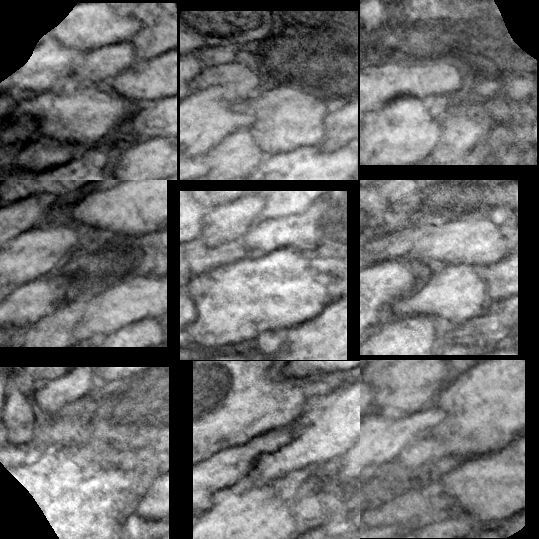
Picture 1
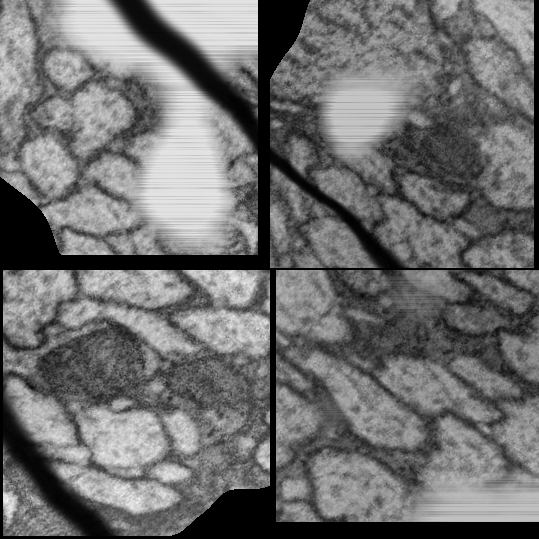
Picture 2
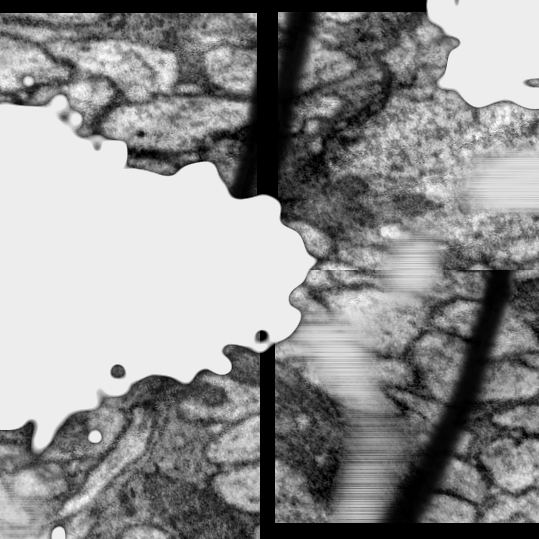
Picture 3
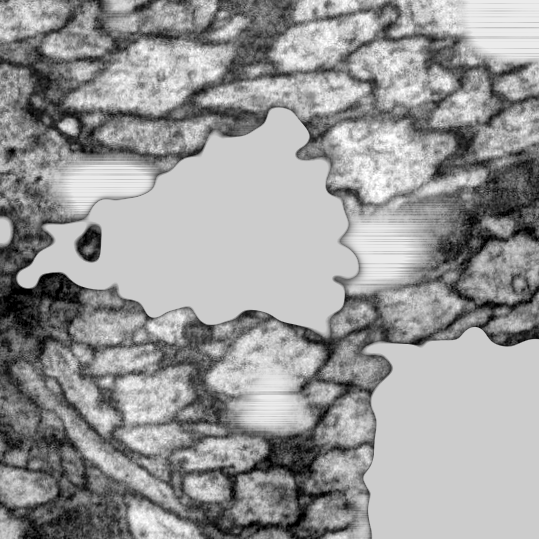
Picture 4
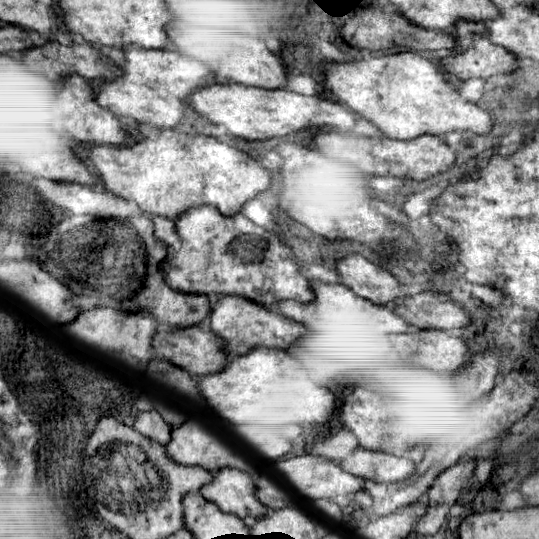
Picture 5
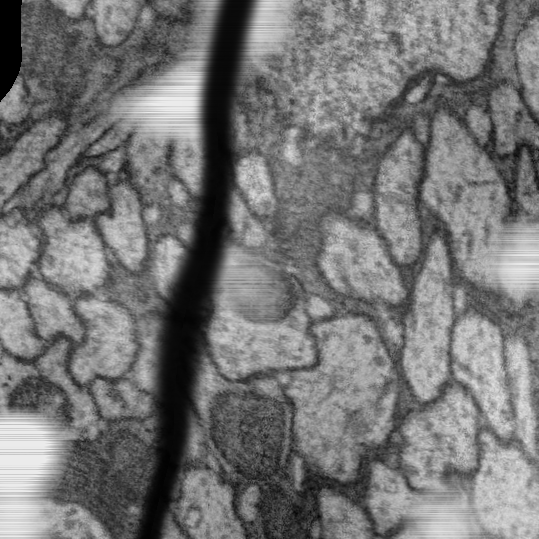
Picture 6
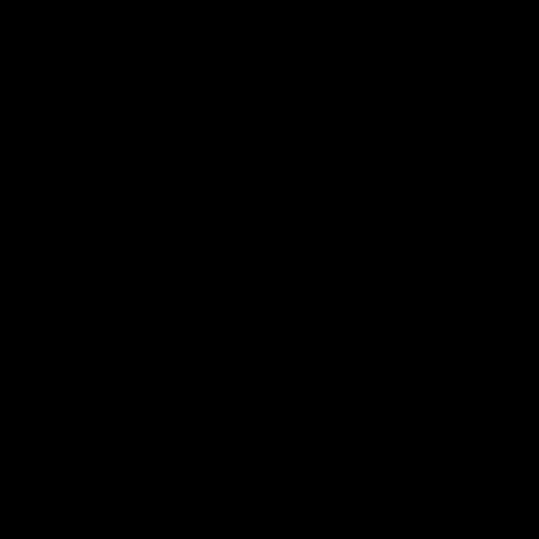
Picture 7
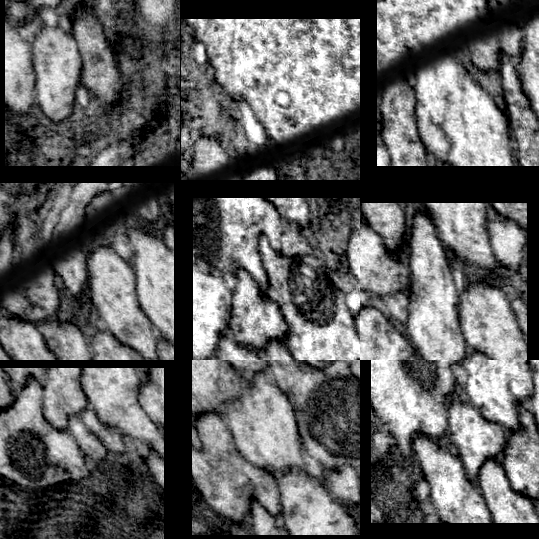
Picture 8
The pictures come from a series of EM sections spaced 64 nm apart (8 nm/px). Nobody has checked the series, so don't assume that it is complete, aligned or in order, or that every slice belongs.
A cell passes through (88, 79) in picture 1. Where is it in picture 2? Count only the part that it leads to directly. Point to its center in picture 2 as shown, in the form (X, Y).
(117, 175)

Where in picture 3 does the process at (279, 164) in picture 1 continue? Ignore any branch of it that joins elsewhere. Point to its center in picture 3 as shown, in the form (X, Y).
(380, 320)

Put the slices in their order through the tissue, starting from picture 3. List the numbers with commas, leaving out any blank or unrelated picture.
3, 8, 6, 4, 5, 2, 1

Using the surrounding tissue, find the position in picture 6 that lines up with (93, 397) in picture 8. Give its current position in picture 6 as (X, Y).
(140, 381)

